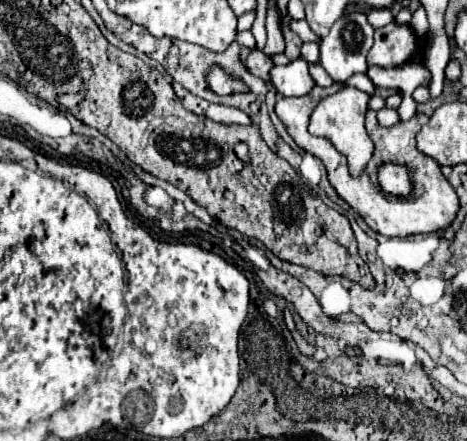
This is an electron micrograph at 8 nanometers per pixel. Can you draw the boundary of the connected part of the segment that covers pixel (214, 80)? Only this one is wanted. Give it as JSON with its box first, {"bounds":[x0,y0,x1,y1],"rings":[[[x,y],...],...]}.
{"bounds":[206,65,250,95],"rings":[[[216,65],[210,67],[210,71],[206,73],[206,83],[210,91],[214,91],[216,95],[234,95],[234,93],[250,91],[242,79],[228,75],[222,67],[216,67]]]}

